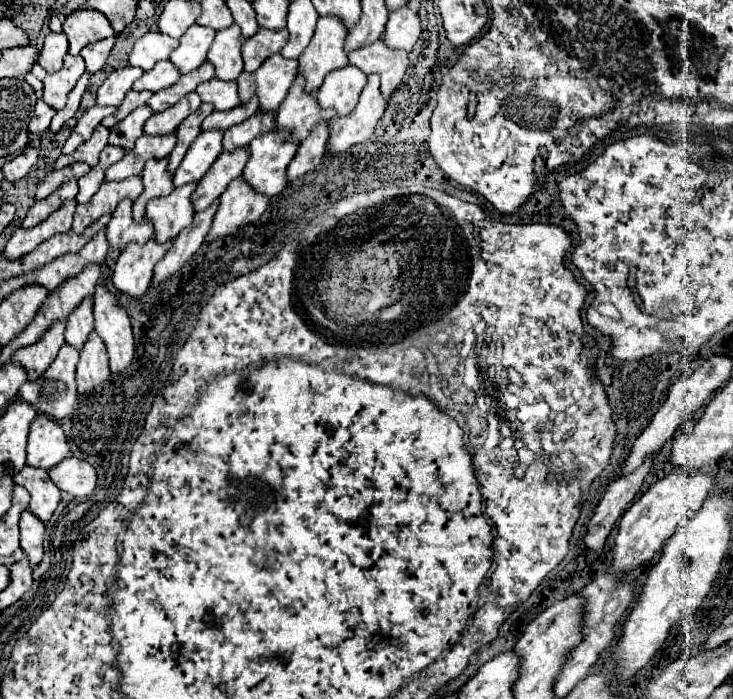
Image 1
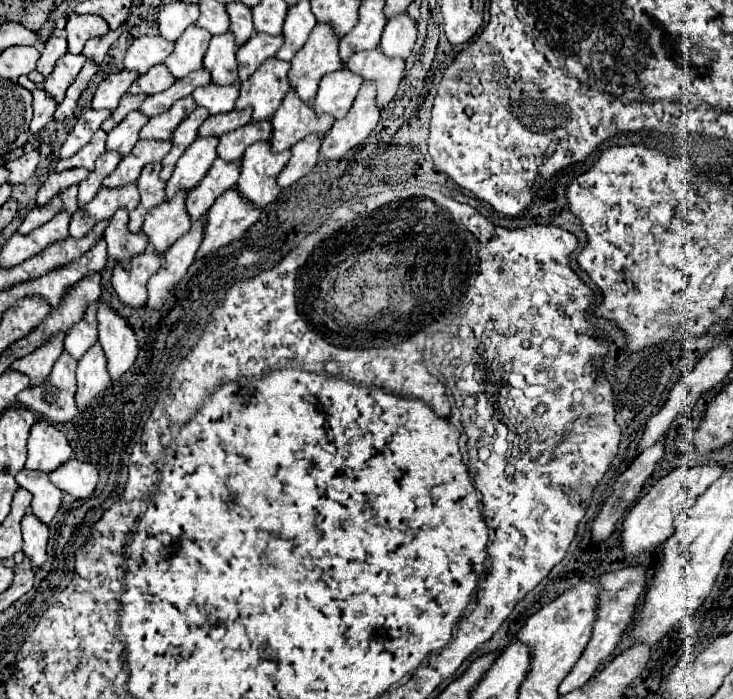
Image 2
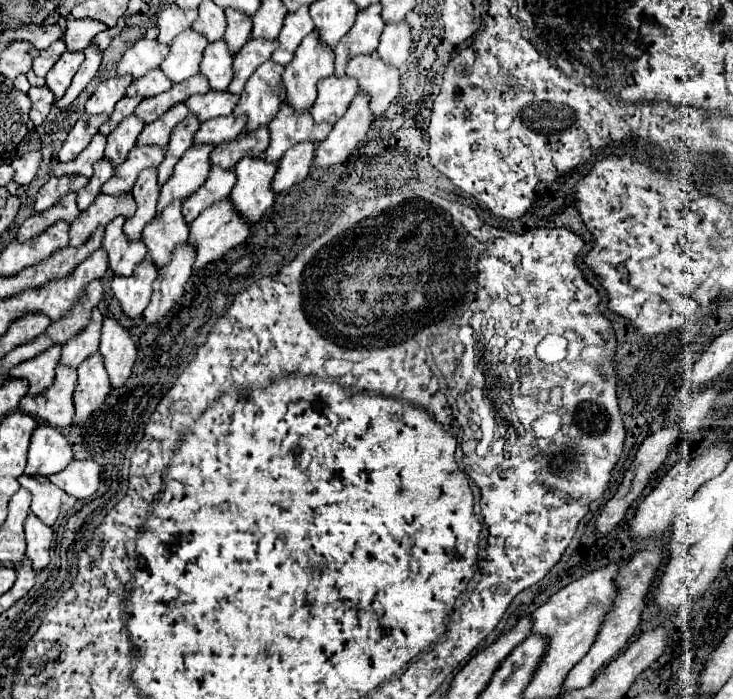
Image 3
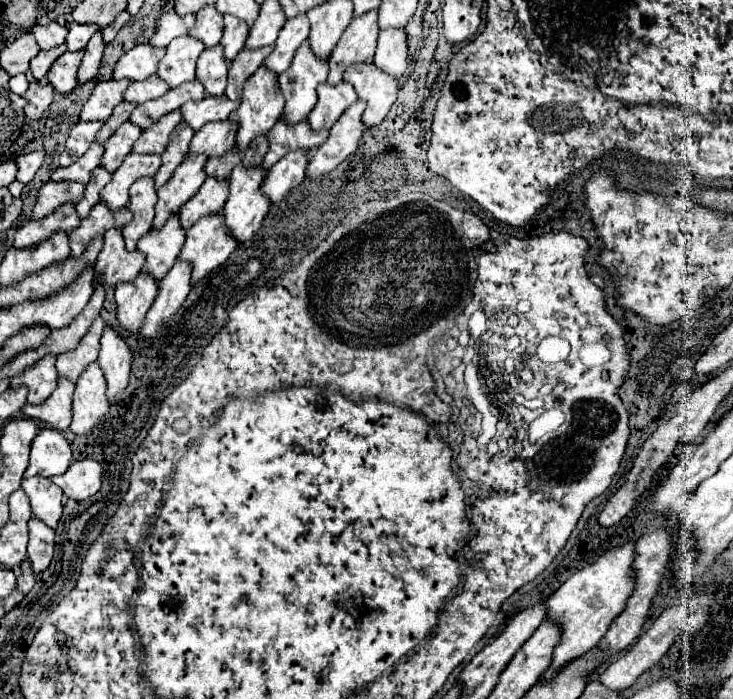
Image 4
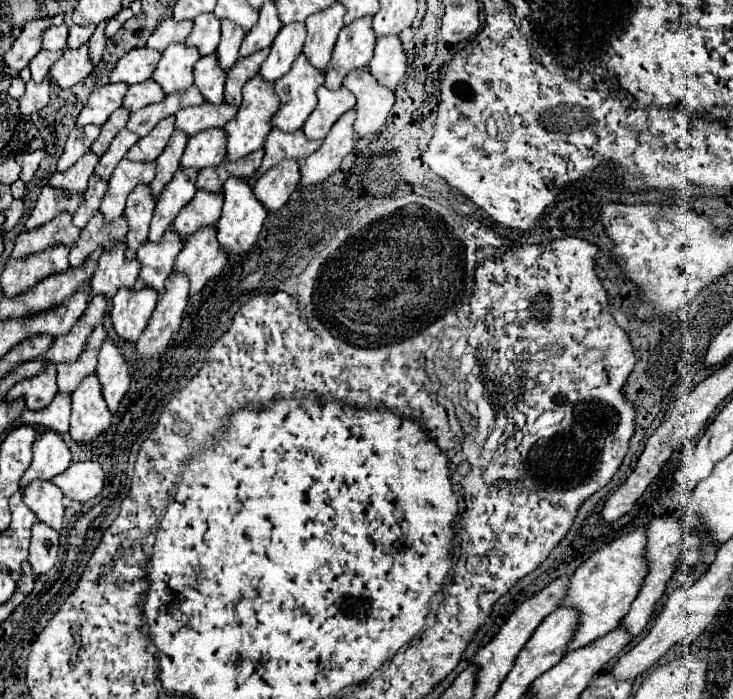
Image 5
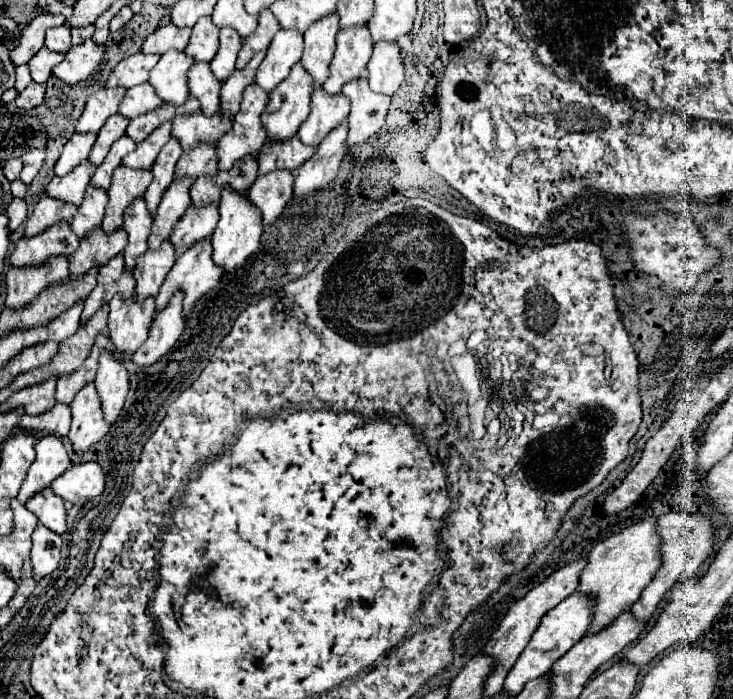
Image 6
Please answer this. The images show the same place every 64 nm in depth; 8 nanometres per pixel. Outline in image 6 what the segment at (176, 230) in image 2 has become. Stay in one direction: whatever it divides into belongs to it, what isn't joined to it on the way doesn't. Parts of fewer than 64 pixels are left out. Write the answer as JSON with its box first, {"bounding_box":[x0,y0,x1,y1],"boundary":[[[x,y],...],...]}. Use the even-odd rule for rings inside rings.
{"bounding_box":[134,242,176,302],"boundary":[[[164,242],[160,250],[148,250],[140,256],[140,262],[134,270],[136,280],[136,302],[144,302],[146,298],[156,298],[166,274],[176,262],[176,252],[170,242]]]}

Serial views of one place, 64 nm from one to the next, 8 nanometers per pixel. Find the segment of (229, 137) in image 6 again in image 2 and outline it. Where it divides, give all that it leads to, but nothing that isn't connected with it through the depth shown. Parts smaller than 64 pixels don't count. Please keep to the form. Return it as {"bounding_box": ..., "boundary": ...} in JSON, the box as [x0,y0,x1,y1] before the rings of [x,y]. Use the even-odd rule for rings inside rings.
{"bounding_box":[236,58,290,122],"boundary":[[[278,58],[266,60],[246,82],[242,82],[242,86],[240,86],[240,96],[238,96],[238,100],[236,100],[236,110],[244,110],[244,108],[250,106],[250,108],[252,108],[252,122],[270,120],[272,114],[278,110],[280,102],[284,100],[286,92],[290,90],[288,78],[286,78],[288,66],[290,66],[290,62],[282,62],[282,60],[278,60]]]}

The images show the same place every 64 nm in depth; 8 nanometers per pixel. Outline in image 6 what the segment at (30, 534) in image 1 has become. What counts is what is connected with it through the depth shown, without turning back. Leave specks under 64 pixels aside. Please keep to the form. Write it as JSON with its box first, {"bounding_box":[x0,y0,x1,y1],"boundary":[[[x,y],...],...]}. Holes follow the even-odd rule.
{"bounding_box":[30,524,62,578],"boundary":[[[38,524],[32,534],[32,552],[30,552],[30,562],[38,578],[48,576],[58,568],[60,550],[62,550],[62,538],[52,530],[48,530],[46,526]]]}

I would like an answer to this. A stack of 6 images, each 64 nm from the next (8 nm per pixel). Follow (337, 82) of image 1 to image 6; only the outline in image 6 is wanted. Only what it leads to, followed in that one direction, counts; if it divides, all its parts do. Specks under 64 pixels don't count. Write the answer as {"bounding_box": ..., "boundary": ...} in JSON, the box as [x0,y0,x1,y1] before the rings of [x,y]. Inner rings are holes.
{"bounding_box":[298,88,348,146],"boundary":[[[322,88],[312,92],[312,108],[308,118],[298,128],[298,140],[308,146],[318,146],[334,128],[348,116],[348,98],[342,94],[330,96]]]}

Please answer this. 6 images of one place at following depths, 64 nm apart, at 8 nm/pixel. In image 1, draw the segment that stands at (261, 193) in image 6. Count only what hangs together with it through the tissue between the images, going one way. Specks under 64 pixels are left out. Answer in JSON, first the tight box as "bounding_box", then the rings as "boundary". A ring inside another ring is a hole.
{"bounding_box":[286,126,328,182],"boundary":[[[316,126],[316,130],[312,130],[312,134],[298,144],[294,158],[286,168],[286,180],[292,182],[312,172],[326,152],[326,142],[328,142],[328,126]]]}

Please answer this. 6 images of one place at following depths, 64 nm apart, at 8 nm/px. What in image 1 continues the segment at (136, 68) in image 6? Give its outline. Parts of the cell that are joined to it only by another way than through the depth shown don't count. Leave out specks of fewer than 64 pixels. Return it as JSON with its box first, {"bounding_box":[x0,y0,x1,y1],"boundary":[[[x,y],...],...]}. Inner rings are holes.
{"bounding_box":[128,32,178,72],"boundary":[[[148,32],[136,40],[128,56],[128,62],[130,66],[138,66],[144,72],[148,72],[156,62],[166,60],[176,46],[178,46],[178,40],[168,38],[162,32]]]}

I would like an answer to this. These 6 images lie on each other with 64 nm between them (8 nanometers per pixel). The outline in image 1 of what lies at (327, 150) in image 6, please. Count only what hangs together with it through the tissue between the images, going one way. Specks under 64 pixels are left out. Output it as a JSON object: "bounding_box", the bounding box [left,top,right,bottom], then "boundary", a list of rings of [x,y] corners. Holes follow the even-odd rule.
{"bounding_box":[328,74,386,154],"boundary":[[[376,74],[368,76],[368,84],[364,86],[356,108],[344,116],[334,118],[330,124],[330,138],[328,138],[328,152],[338,154],[350,150],[354,144],[366,142],[382,118],[386,110],[386,102],[380,96],[380,78]]]}

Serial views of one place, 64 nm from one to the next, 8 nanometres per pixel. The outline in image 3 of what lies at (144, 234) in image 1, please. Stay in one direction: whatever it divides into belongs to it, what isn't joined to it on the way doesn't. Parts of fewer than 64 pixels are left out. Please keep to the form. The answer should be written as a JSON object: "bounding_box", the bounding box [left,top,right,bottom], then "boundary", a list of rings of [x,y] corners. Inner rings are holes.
{"bounding_box":[102,218,146,276],"boundary":[[[114,218],[102,240],[102,248],[108,254],[108,264],[114,276],[132,276],[134,268],[146,258],[146,250],[140,242],[128,242],[124,238],[124,222],[124,218]]]}

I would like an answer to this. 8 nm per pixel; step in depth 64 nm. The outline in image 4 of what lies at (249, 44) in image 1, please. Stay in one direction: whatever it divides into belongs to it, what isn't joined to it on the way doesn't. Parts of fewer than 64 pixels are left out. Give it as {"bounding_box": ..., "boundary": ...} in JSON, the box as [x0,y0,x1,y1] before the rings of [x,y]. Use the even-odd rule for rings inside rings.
{"bounding_box":[226,46,272,100],"boundary":[[[272,46],[260,48],[260,50],[242,50],[232,62],[228,70],[228,86],[226,86],[226,96],[230,100],[238,100],[242,94],[244,82],[262,66],[264,58],[272,52]]]}

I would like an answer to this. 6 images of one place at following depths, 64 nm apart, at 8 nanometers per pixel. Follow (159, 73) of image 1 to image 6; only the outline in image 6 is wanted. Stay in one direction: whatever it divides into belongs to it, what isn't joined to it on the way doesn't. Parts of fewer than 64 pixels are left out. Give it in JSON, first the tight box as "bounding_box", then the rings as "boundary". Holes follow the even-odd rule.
{"bounding_box":[120,82,160,120],"boundary":[[[146,82],[146,84],[140,84],[140,86],[134,86],[126,92],[122,104],[120,104],[120,116],[124,116],[126,120],[134,120],[146,112],[152,112],[160,106],[160,98],[156,98],[152,86]]]}

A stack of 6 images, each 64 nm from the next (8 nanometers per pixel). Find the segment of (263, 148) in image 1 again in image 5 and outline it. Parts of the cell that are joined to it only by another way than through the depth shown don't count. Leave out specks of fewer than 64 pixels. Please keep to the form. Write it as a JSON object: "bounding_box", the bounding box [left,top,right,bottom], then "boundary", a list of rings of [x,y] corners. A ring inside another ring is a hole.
{"bounding_box":[216,178,266,258],"boundary":[[[230,178],[228,182],[224,182],[222,188],[224,194],[224,208],[222,208],[222,218],[218,220],[216,228],[218,228],[218,244],[220,248],[226,252],[228,258],[234,256],[244,256],[248,250],[252,250],[252,246],[256,246],[258,242],[258,234],[262,230],[262,222],[266,218],[266,210],[264,206],[260,206],[260,202],[254,198],[252,190],[250,190],[250,182],[236,182],[236,178]]]}

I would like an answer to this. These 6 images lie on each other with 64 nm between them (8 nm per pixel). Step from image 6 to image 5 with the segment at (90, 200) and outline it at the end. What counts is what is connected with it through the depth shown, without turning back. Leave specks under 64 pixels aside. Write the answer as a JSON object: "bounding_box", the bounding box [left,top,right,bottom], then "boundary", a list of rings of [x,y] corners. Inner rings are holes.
{"bounding_box":[74,176,106,228],"boundary":[[[92,176],[88,180],[88,190],[84,194],[84,200],[74,214],[74,226],[84,228],[88,224],[88,220],[92,216],[96,216],[96,212],[100,212],[100,204],[102,204],[104,194],[106,194],[106,182],[100,182],[100,178]]]}

